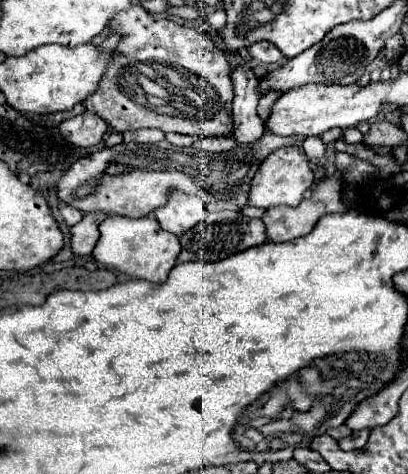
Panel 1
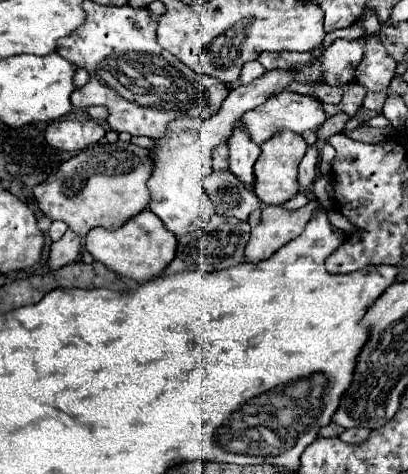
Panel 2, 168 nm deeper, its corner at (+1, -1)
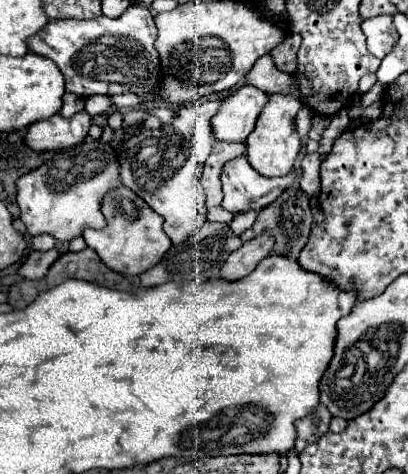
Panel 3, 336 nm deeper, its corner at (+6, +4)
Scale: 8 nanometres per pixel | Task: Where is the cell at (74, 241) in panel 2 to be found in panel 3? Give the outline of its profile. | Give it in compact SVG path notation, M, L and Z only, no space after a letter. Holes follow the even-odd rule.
M51 248L47 252L31 252L25 264L19 268L19 274L27 280L39 280L47 274L49 266L55 262L57 256L59 256L57 248Z

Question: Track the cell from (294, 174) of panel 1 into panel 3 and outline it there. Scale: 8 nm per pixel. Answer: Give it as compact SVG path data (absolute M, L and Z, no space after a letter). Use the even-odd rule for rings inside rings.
M269 94L269 104L261 112L255 130L249 134L249 138L245 142L247 160L261 176L267 176L267 178L285 176L293 168L295 158L301 150L301 140L295 130L295 114L299 108L301 108L301 100L281 96L281 94Z

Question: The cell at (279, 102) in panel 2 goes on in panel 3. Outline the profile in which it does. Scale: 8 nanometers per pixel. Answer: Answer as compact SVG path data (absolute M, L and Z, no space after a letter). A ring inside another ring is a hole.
M247 84L235 90L213 116L215 138L223 142L245 142L267 102L269 94L255 86Z

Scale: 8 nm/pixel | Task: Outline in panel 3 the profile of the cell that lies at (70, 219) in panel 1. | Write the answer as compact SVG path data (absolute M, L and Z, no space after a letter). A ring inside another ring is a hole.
M39 234L39 236L35 236L35 238L33 238L31 248L33 248L33 250L41 250L41 252L45 252L45 250L53 248L53 246L55 246L55 242L57 242L57 240L55 240L51 234Z

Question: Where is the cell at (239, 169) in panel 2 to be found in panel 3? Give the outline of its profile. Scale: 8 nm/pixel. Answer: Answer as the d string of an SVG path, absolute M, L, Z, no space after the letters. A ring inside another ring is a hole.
M245 154L227 162L221 172L223 182L223 206L233 212L245 212L249 208L261 210L273 202L285 188L297 180L295 170L281 178L265 178L257 174L247 162Z

